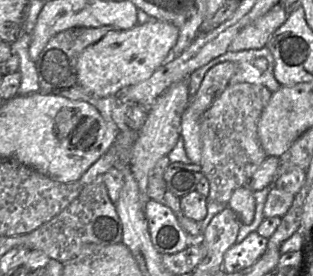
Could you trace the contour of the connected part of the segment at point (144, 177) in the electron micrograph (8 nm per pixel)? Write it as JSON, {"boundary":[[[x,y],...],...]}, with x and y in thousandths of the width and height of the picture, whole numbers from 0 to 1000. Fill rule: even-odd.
{"boundary":[[[601,290],[550,304],[486,380],[473,384],[470,435],[444,471],[441,496],[419,540],[415,605],[444,685],[444,721],[460,757],[479,725],[473,710],[476,627],[502,583],[534,565],[565,522],[578,471],[578,424],[607,366]]]}

